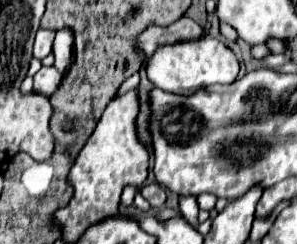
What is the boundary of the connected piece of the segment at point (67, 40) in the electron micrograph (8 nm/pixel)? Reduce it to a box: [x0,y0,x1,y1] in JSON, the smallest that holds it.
[52,27,74,73]

